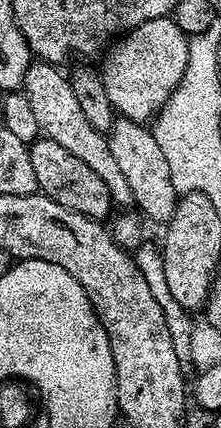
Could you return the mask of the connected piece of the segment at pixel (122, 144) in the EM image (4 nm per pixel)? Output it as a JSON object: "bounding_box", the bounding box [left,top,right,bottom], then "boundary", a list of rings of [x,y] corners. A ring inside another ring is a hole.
{"bounding_box":[107,116,177,223],"boundary":[[[119,116],[107,134],[107,143],[113,160],[117,160],[125,181],[129,183],[129,190],[133,192],[134,205],[138,213],[148,223],[170,222],[175,211],[177,195],[173,188],[173,176],[169,176],[169,164],[165,161],[165,155],[161,153],[154,133],[144,123]]]}

